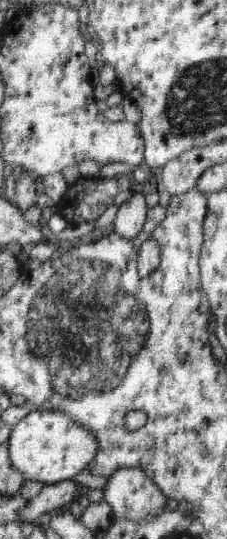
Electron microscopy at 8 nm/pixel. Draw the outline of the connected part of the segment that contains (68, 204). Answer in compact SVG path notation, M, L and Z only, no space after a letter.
M80 176L66 189L58 203L58 213L66 218L69 225L97 220L107 206L114 203L113 199L118 193L117 180L118 177L108 180Z

